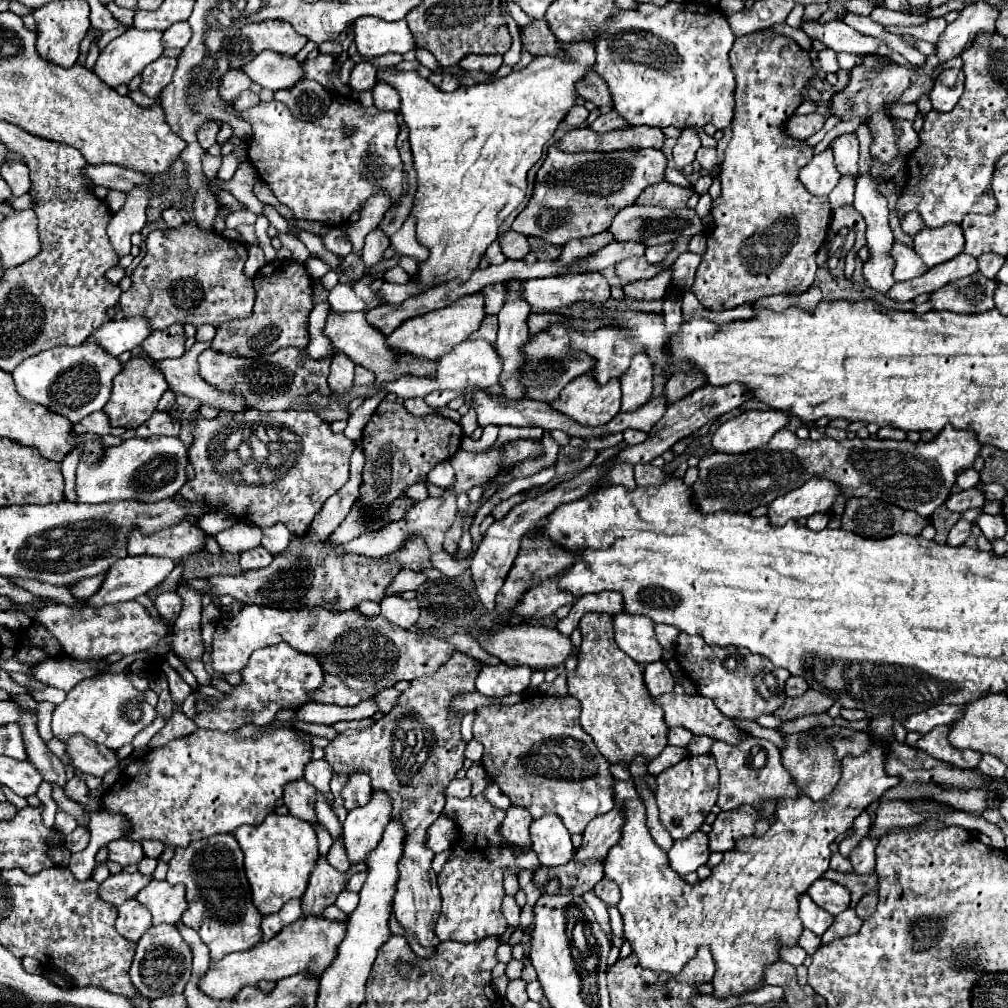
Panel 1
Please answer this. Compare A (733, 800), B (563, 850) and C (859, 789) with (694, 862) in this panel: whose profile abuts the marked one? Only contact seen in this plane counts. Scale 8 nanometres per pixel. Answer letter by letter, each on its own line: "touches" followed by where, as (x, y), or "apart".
A: apart
B: apart
C: touches (671, 866)

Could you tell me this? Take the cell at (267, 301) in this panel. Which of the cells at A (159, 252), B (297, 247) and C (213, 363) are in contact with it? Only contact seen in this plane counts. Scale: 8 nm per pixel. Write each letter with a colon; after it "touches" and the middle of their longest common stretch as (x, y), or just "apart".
A: touches (250, 312)
B: touches (297, 261)
C: touches (256, 356)

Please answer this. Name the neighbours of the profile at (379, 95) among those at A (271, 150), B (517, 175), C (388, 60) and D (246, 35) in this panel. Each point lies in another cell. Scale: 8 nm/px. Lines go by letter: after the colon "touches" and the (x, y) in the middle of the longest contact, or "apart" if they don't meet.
A: touches (385, 110)
B: touches (394, 89)
C: apart
D: apart

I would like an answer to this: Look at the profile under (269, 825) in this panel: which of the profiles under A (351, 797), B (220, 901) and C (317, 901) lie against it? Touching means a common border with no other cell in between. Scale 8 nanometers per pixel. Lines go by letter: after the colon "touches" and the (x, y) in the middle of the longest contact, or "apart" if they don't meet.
A: apart
B: touches (245, 875)
C: touches (308, 876)

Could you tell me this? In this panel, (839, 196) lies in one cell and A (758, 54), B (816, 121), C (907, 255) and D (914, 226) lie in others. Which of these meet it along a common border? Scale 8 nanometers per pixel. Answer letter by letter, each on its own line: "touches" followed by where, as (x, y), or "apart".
A: touches (829, 203)
B: apart
C: apart
D: apart

